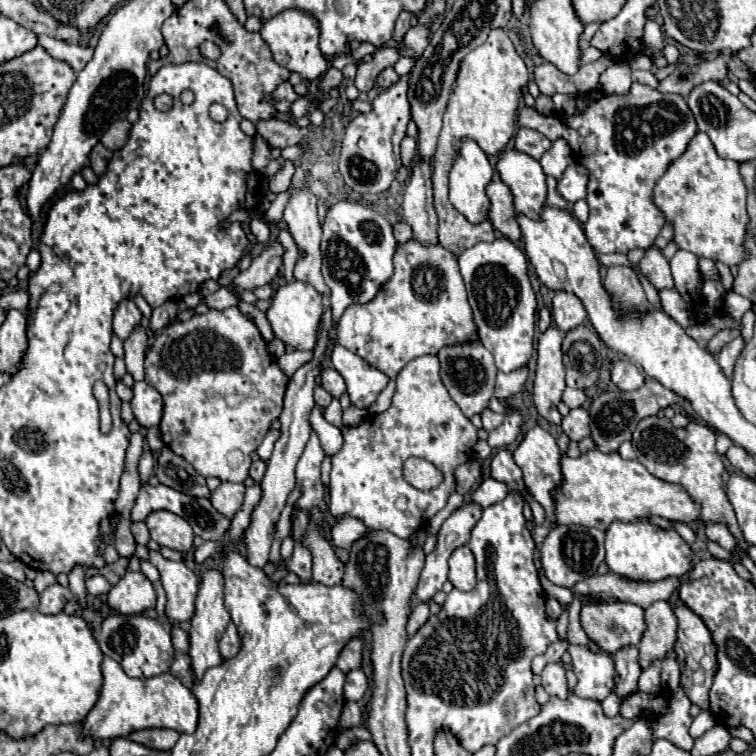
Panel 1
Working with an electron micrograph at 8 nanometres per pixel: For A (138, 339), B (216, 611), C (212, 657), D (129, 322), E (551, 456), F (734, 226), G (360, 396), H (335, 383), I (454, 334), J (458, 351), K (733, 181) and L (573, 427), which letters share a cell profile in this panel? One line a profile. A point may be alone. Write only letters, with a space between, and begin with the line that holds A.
A
B C
D
E
F K
G
H
I
J
L

